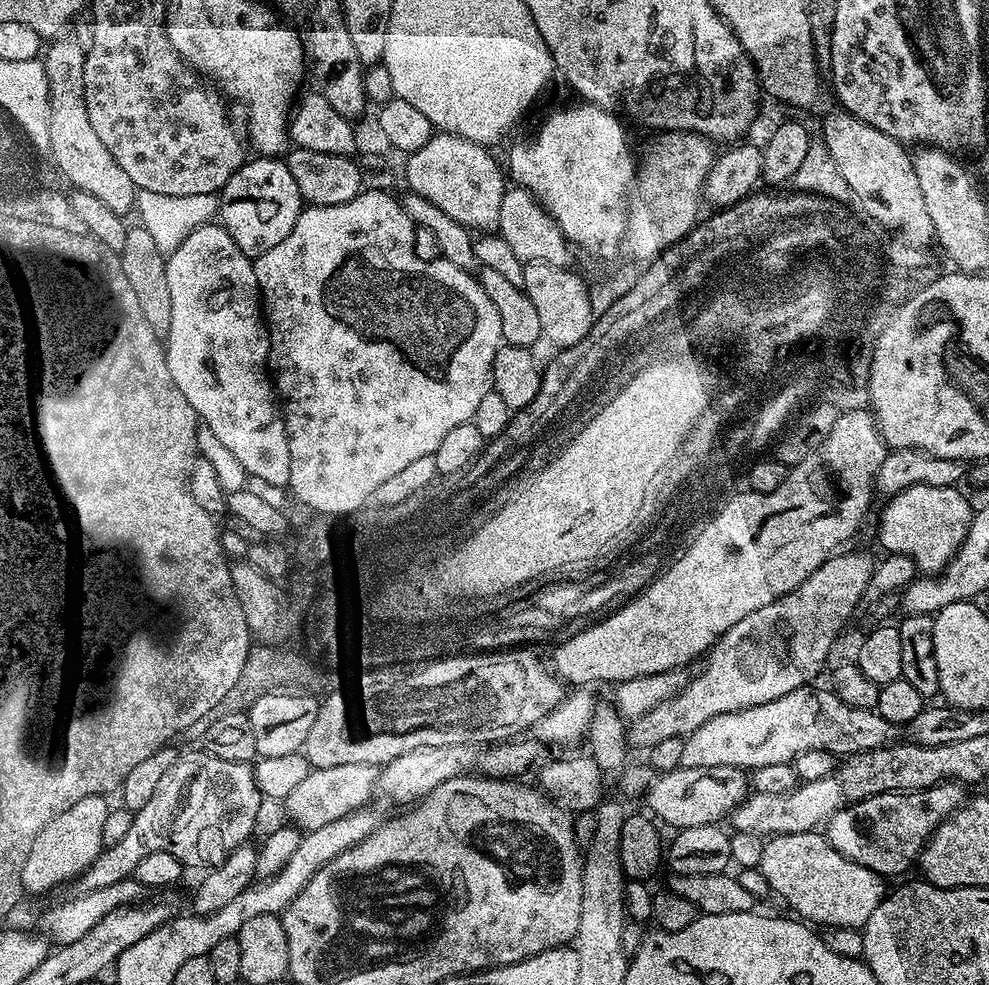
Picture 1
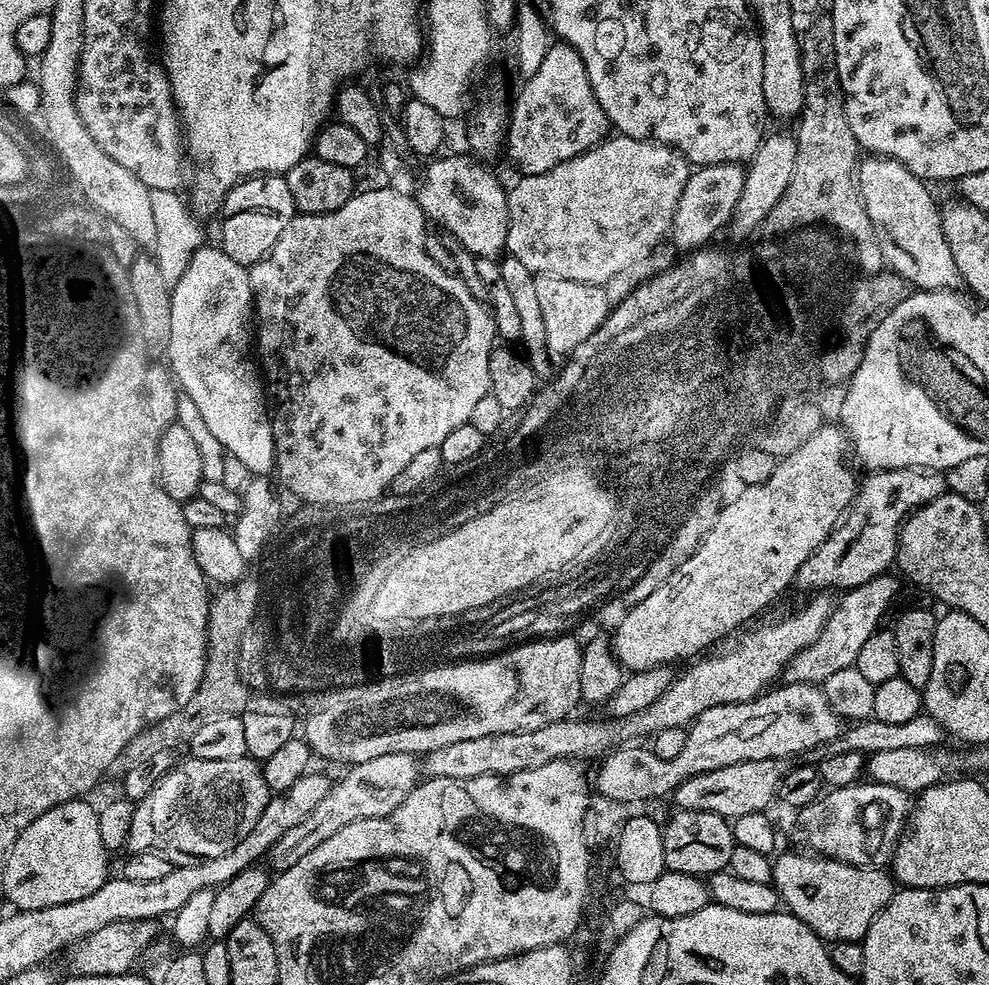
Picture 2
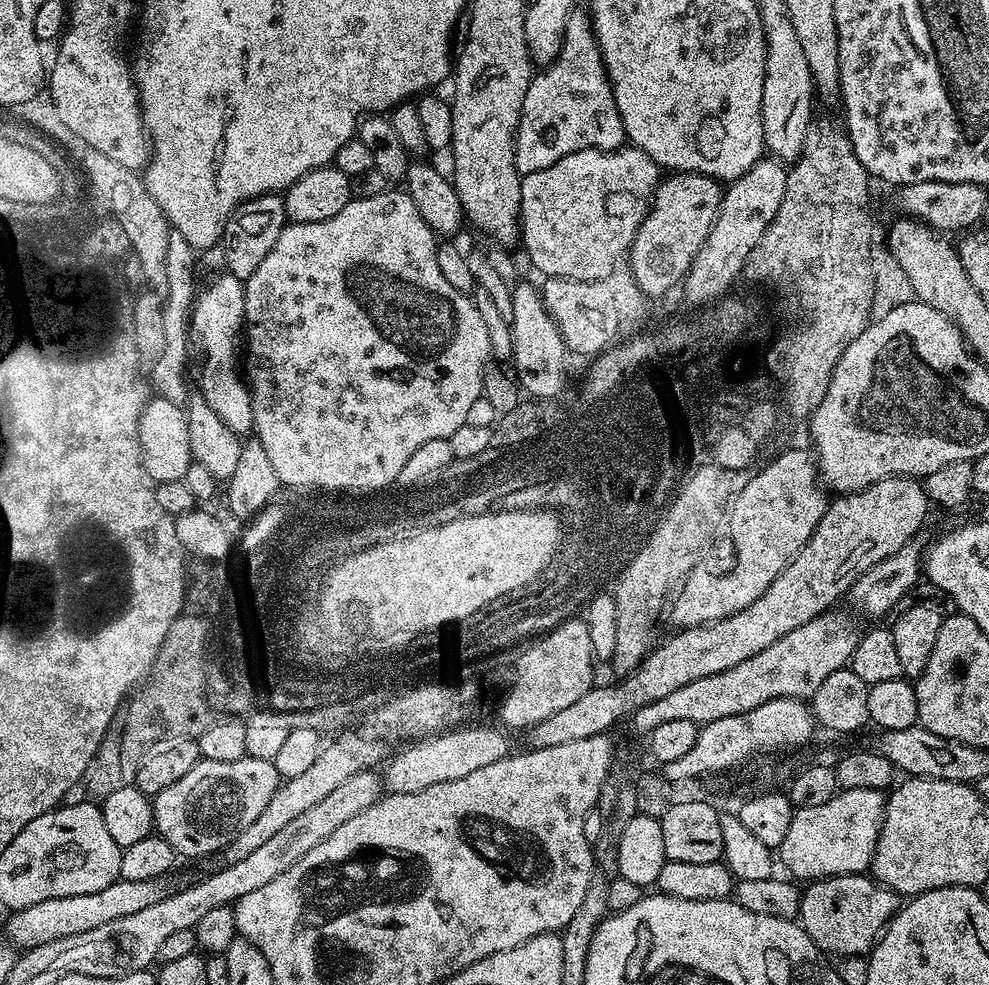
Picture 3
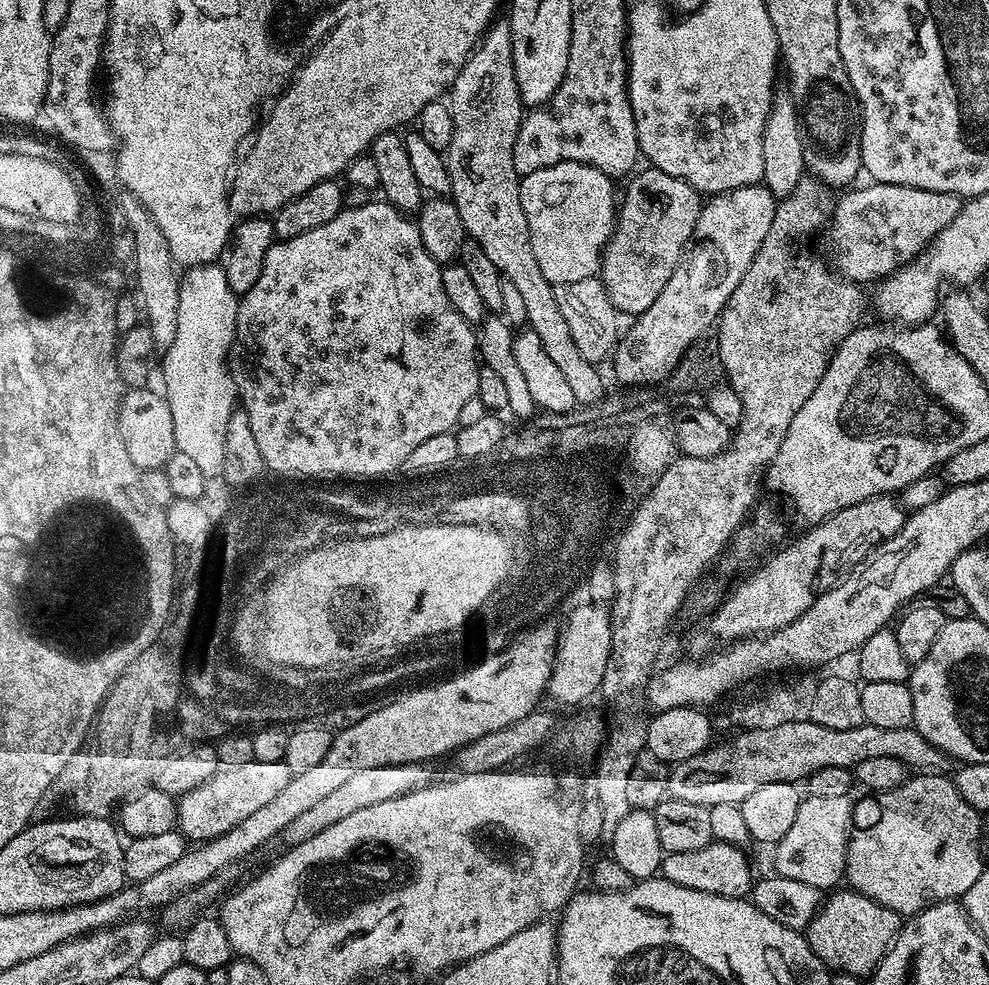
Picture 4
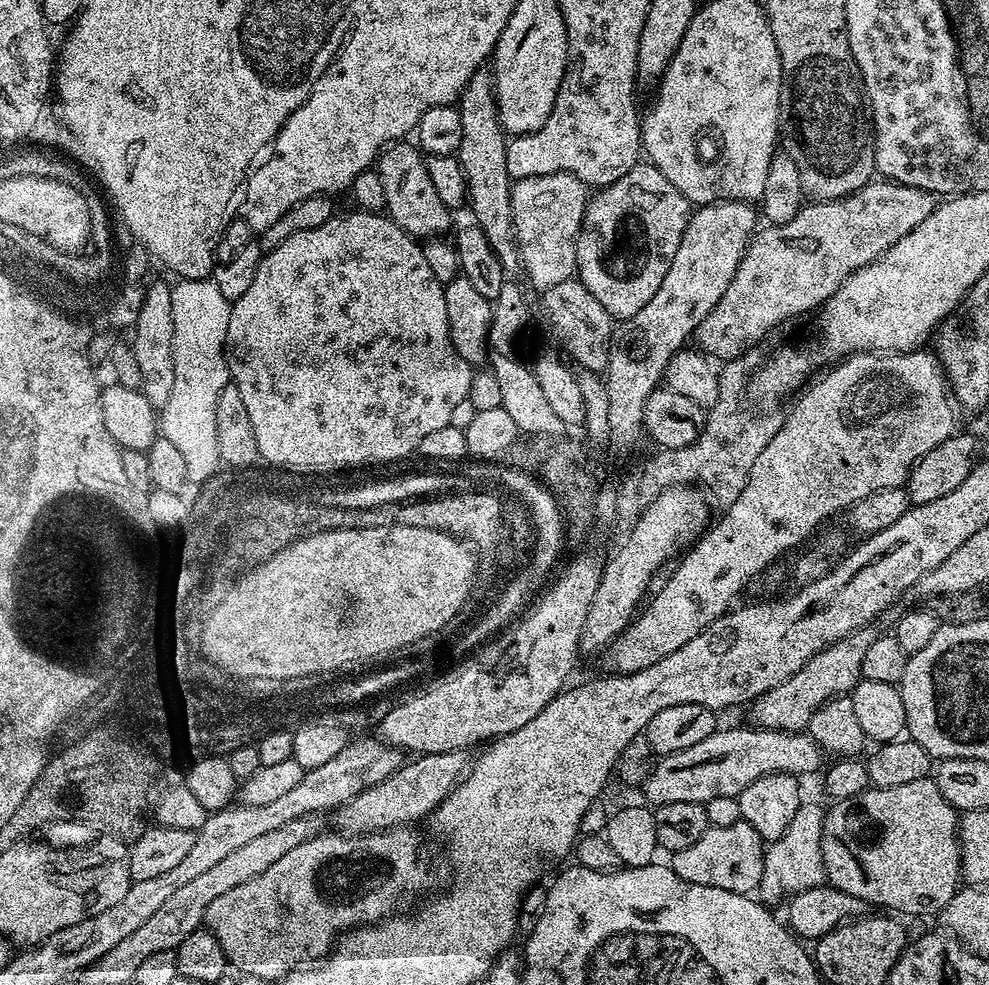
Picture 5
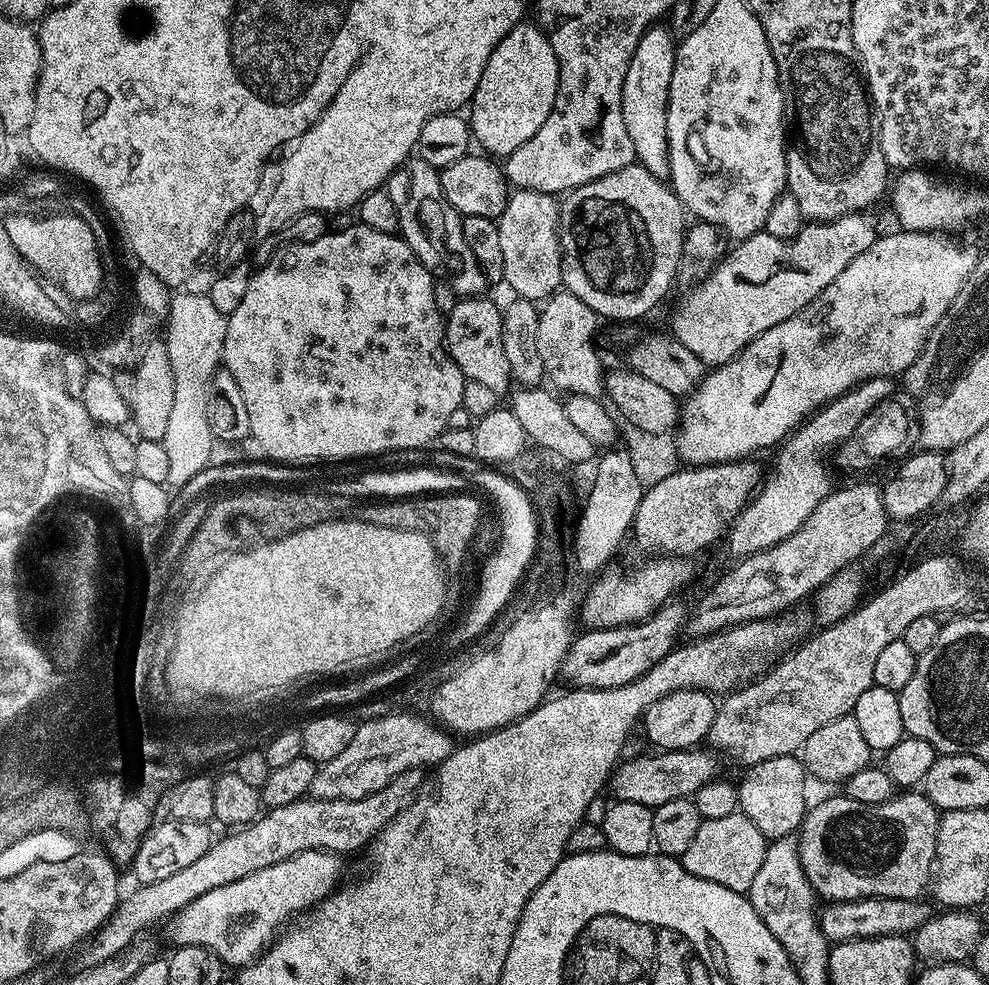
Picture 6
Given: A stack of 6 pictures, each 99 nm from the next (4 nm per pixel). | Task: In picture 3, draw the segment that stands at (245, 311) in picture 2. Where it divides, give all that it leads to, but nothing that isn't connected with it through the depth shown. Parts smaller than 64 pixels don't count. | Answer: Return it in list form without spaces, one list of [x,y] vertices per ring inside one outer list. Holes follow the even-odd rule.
[[[221,274],[217,280],[209,282],[208,286],[199,289],[198,295],[191,307],[190,330],[194,334],[203,350],[204,361],[200,364],[200,388],[202,398],[222,418],[230,431],[237,434],[252,432],[252,399],[248,394],[247,383],[238,371],[238,356],[236,360],[236,339],[239,341],[244,326],[244,284],[227,274]]]

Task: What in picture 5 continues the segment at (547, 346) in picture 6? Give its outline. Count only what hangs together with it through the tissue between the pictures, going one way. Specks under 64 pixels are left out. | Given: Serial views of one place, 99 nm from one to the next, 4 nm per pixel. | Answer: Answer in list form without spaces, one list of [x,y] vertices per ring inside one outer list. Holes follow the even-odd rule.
[[[579,278],[558,282],[558,286],[545,288],[542,296],[544,312],[552,323],[552,336],[556,339],[557,346],[565,352],[563,355],[577,369],[603,373],[608,367],[608,342],[612,338],[614,318],[605,310],[602,302],[598,302],[598,298],[594,298],[594,294],[586,290]]]

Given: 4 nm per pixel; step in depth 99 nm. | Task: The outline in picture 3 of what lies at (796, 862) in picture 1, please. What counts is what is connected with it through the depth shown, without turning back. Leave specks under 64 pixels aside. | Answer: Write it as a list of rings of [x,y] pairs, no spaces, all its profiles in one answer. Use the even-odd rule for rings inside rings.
[[[868,874],[850,876],[828,876],[825,880],[813,880],[800,893],[800,915],[798,923],[808,937],[820,947],[820,951],[833,957],[864,956],[880,939],[888,921],[902,907],[902,900],[891,888],[884,887],[879,880]]]

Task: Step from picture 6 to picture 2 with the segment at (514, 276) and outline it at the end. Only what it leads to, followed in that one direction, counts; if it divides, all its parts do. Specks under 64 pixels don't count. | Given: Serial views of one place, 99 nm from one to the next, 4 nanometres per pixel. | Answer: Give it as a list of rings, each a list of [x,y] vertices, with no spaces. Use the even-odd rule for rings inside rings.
[[[619,134],[609,135],[600,143],[586,150],[580,156],[569,160],[563,160],[554,170],[546,170],[546,174],[534,174],[533,176],[520,176],[517,184],[507,189],[509,204],[509,232],[506,234],[507,255],[519,258],[533,274],[558,274],[558,278],[570,278],[574,282],[586,282],[587,284],[607,285],[607,280],[615,281],[624,267],[636,258],[645,256],[646,252],[657,251],[660,239],[669,235],[672,219],[676,213],[678,202],[682,198],[682,190],[686,186],[690,175],[688,160],[677,152],[676,149],[658,144],[655,140],[635,140],[629,136]]]

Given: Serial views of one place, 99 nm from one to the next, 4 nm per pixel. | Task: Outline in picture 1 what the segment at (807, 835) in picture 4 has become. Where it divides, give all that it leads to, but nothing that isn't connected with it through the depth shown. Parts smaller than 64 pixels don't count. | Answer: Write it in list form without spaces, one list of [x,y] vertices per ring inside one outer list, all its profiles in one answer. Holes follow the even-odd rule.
[[[935,784],[917,792],[887,792],[866,798],[838,810],[828,819],[826,835],[830,846],[846,858],[877,872],[879,876],[900,876],[915,865],[934,830],[966,799],[965,785]]]

